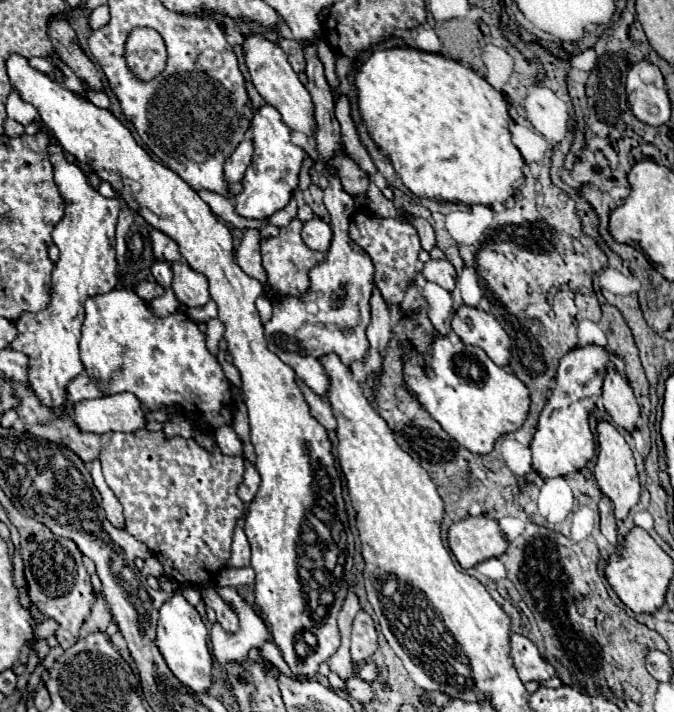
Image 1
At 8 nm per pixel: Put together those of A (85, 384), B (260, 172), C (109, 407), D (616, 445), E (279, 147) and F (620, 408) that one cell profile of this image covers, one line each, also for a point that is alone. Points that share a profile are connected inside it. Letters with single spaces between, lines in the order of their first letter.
A
B E
C
D
F

